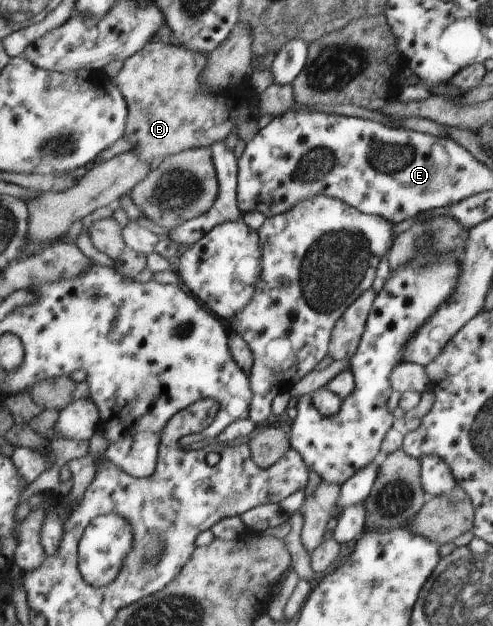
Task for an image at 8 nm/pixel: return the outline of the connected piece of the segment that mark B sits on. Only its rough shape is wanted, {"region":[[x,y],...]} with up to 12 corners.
{"region":[[149,42],[113,79],[129,151],[157,164],[262,111],[204,92],[209,55]]}

